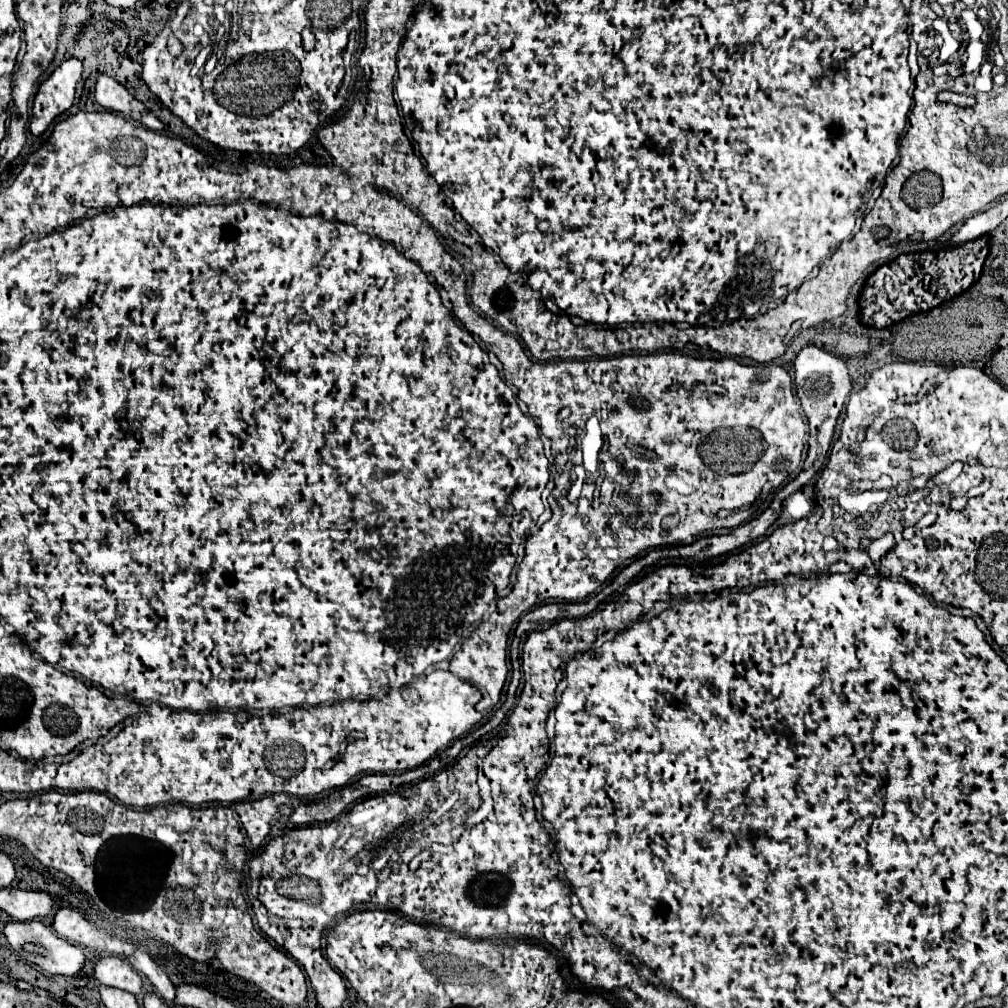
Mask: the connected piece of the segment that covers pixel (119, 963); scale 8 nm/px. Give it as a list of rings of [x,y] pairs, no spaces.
[[[106,956],[96,964],[96,978],[100,984],[138,994],[142,990],[140,974],[130,966],[128,958]]]

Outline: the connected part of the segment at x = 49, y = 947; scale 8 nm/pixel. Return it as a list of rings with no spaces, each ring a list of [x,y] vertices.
[[[32,920],[32,922],[8,922],[4,926],[4,936],[12,950],[20,954],[20,958],[28,960],[30,964],[36,964],[48,974],[64,974],[64,976],[74,976],[82,966],[84,966],[84,950],[80,946],[70,944],[68,940],[56,936],[50,928],[46,928],[42,922]]]

